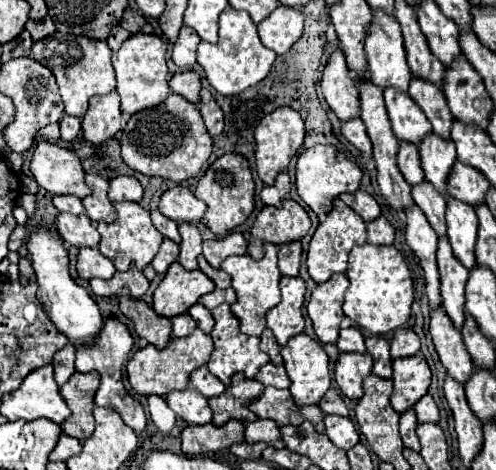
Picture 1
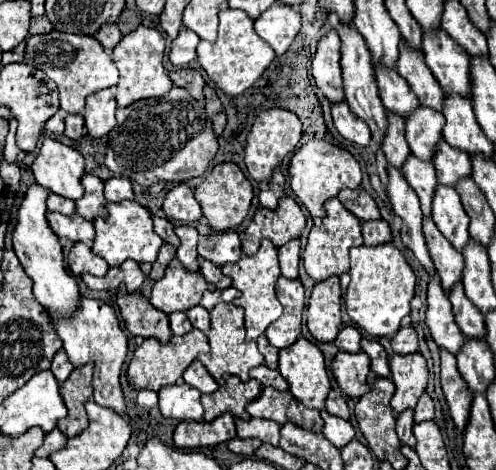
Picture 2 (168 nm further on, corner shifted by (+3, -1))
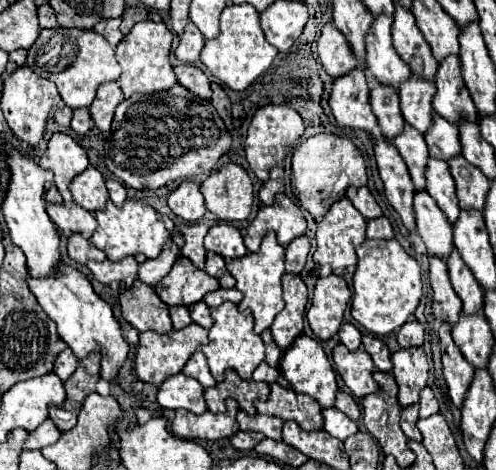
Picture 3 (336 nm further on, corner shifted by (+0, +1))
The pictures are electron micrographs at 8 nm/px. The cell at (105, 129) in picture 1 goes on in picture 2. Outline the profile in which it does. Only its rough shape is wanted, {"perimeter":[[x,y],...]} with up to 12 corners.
{"perimeter":[[112,89],[86,99],[88,135],[106,135],[116,125]]}

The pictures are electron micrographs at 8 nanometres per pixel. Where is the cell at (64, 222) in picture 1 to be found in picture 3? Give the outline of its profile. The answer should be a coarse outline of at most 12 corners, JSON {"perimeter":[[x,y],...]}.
{"perimeter":[[47,205],[57,229],[81,233],[97,229],[93,213],[79,205]]}

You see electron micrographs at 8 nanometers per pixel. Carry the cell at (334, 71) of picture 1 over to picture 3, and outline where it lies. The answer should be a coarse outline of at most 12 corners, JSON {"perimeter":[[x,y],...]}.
{"perimeter":[[327,23],[317,53],[331,79],[355,69],[345,37]]}

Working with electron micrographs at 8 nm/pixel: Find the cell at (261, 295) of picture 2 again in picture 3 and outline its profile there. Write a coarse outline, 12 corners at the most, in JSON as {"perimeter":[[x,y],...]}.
{"perimeter":[[275,233],[257,253],[227,263],[255,333],[283,309],[285,251]]}

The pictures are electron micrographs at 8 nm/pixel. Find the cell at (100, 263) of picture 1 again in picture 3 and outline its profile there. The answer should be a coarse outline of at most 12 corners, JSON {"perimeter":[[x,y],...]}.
{"perimeter":[[71,235],[69,257],[79,265],[105,259],[83,235]]}

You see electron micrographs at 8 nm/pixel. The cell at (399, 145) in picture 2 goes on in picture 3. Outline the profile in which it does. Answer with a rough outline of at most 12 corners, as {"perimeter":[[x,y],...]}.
{"perimeter":[[371,89],[371,109],[383,137],[393,141],[405,125],[399,93]]}

